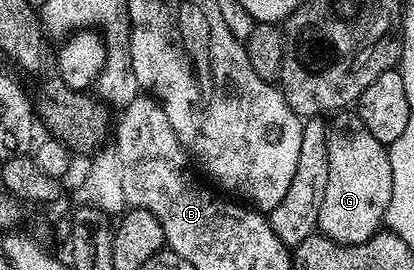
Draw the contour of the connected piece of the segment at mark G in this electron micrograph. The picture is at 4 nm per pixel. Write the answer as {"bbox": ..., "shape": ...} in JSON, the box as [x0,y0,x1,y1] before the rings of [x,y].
{"bbox":[317,111,393,244],"shape":[[[343,111],[330,118],[327,127],[327,146],[329,147],[329,183],[325,187],[325,199],[321,203],[319,224],[317,226],[318,232],[327,236],[331,240],[335,240],[339,244],[361,244],[364,241],[369,240],[373,234],[380,232],[381,226],[384,224],[387,216],[389,199],[393,195],[393,167],[389,163],[388,146],[383,145],[377,139],[373,139],[373,134],[369,132],[369,127],[365,127],[365,123],[361,123],[361,119],[351,111]]]}

